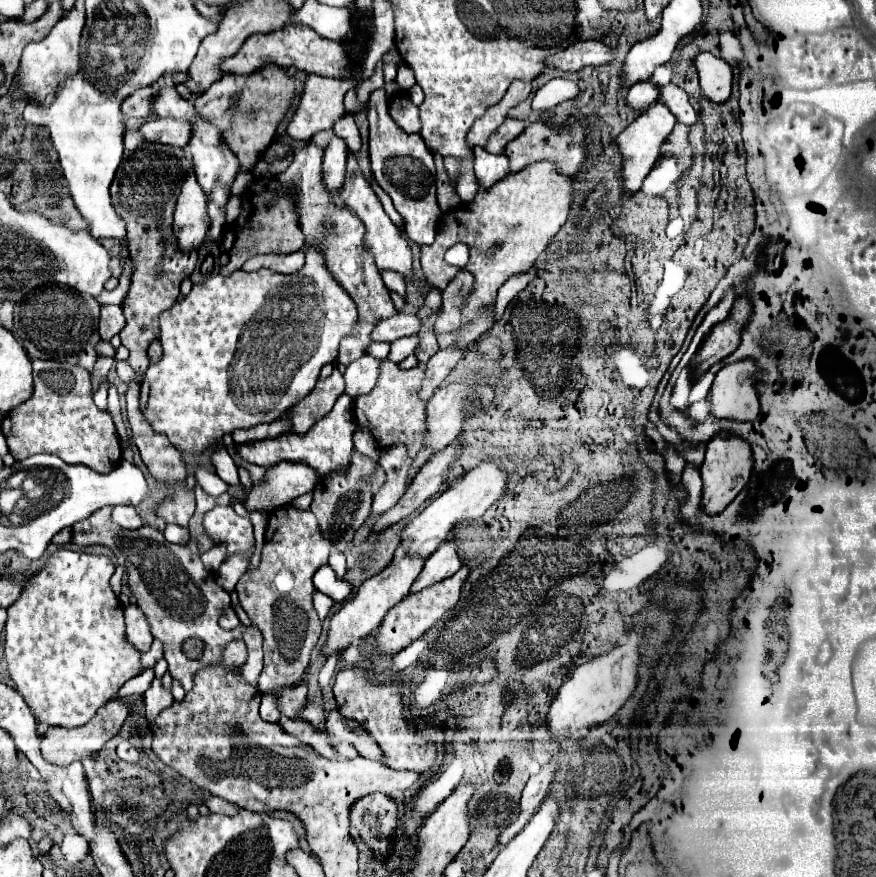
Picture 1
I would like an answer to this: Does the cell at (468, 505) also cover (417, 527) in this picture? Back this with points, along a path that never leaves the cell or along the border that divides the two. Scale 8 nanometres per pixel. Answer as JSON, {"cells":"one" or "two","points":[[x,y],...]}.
{"cells":"one","points":[[442,515]]}

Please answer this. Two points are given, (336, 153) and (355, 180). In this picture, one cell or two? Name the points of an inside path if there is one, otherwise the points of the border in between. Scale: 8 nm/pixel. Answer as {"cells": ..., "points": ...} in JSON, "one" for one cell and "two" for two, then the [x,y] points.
{"cells":"two","points":[[334,196],[338,195],[342,191],[345,182],[346,162],[349,149]]}

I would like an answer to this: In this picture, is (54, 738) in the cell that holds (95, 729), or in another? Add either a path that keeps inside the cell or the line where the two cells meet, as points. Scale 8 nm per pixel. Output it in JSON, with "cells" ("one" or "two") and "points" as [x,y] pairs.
{"cells":"one","points":[[80,735]]}

